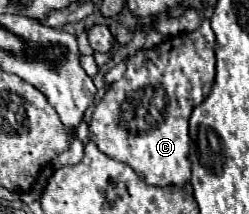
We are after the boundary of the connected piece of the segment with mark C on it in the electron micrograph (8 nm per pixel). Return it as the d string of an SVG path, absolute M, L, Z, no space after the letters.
M209 20L189 34L165 38L159 46L139 50L127 60L127 70L119 82L113 82L97 104L89 122L89 138L97 148L127 166L131 166L147 184L153 186L185 186L191 178L189 162L189 116L197 104L201 104L211 92L215 80L215 34Z

